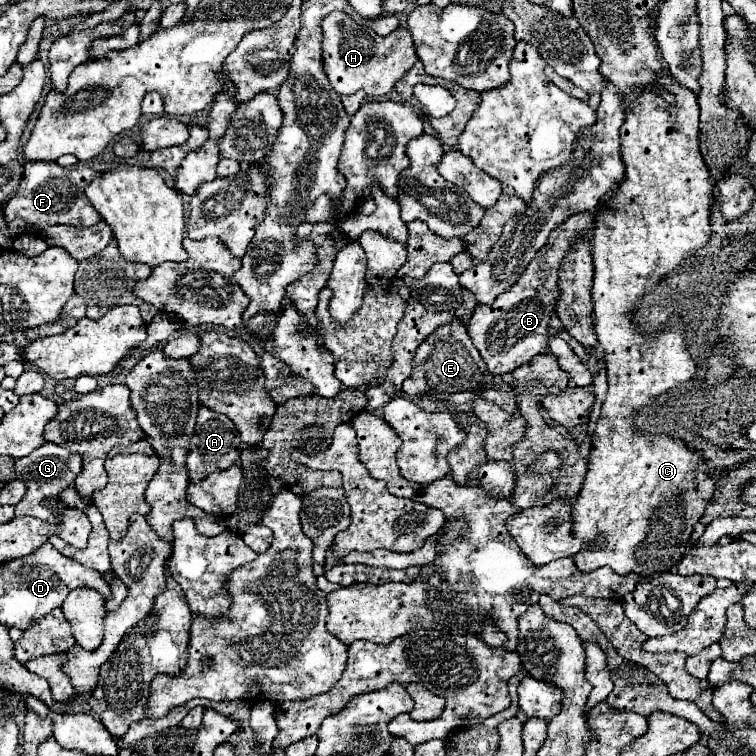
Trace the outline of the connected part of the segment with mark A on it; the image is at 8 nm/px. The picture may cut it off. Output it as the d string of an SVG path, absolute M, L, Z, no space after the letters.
M200 406L198 410L198 420L196 420L196 430L192 434L192 446L188 452L188 476L192 482L198 482L200 478L204 478L206 474L218 470L218 468L228 468L232 464L236 464L236 460L240 460L240 452L244 450L244 442L240 440L240 434L236 432L236 426L232 424L232 420L228 420L228 416L218 414L210 408Z

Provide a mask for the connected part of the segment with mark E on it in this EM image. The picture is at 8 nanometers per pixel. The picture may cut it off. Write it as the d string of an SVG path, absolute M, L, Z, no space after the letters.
M458 320L452 324L440 326L430 334L416 350L412 360L412 374L404 380L402 392L406 398L416 400L416 396L436 396L448 404L466 404L484 396L484 390L496 384L496 378L488 372L486 364L480 358L478 350L464 350L464 344L470 344L466 326Z

